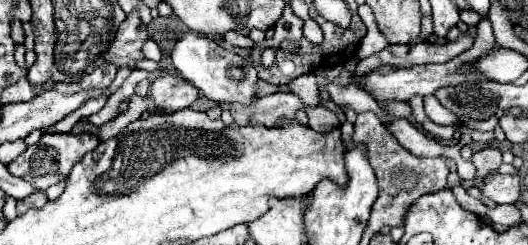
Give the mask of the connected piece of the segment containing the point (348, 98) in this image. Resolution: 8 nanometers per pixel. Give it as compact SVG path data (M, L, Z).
M351 84L346 86L327 85L326 90L339 107L353 109L357 114L373 111L380 119L386 117L376 100L357 86Z

